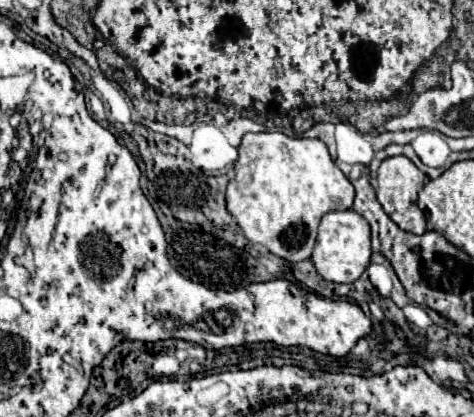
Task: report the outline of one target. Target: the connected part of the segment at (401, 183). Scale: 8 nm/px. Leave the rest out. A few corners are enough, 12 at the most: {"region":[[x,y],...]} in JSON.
{"region":[[407,156],[385,158],[377,198],[405,232],[423,234],[417,192],[427,176]]}

